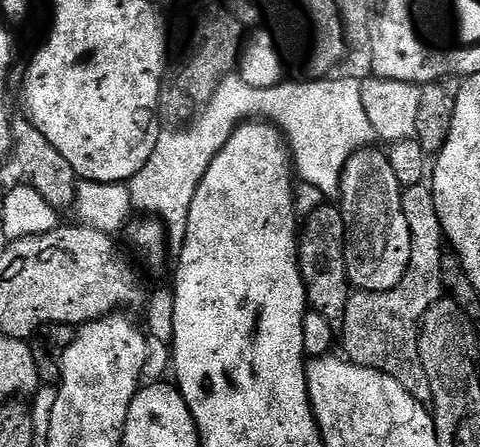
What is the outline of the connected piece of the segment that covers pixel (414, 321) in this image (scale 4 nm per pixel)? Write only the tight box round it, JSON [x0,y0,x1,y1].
[340,183,445,395]

